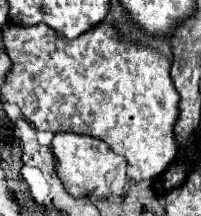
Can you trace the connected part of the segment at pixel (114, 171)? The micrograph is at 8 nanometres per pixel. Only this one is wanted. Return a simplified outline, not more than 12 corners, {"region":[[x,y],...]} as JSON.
{"region":[[54,134],[56,170],[72,196],[126,186],[126,160],[102,140]]}

